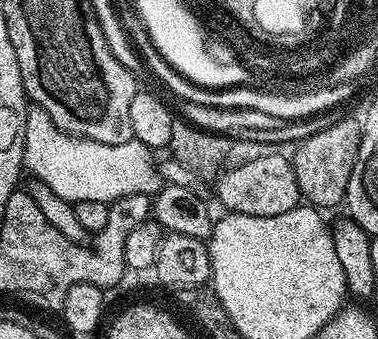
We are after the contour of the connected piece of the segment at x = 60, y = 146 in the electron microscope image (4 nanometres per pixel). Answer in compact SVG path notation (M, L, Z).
M36 105L30 106L27 113L24 168L70 205L79 201L103 201L112 205L132 195L156 196L163 186L163 178L158 164L153 164L153 155L147 145L136 141L103 145L99 141L69 135Z

